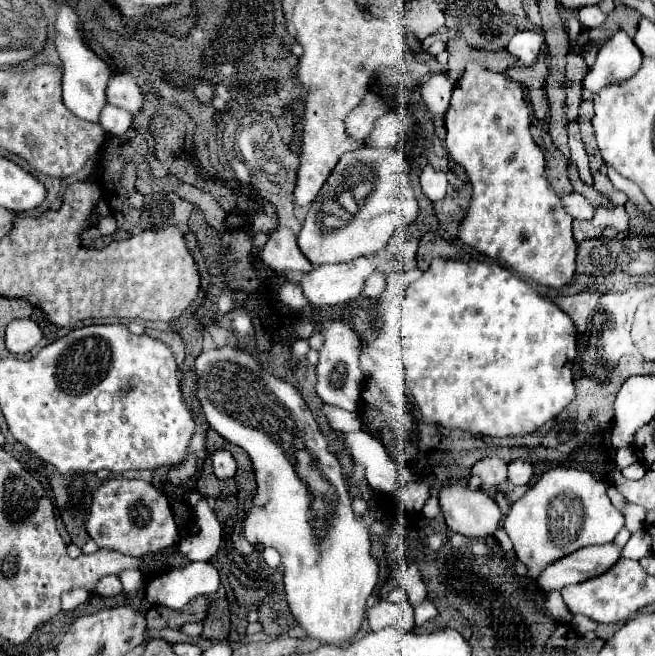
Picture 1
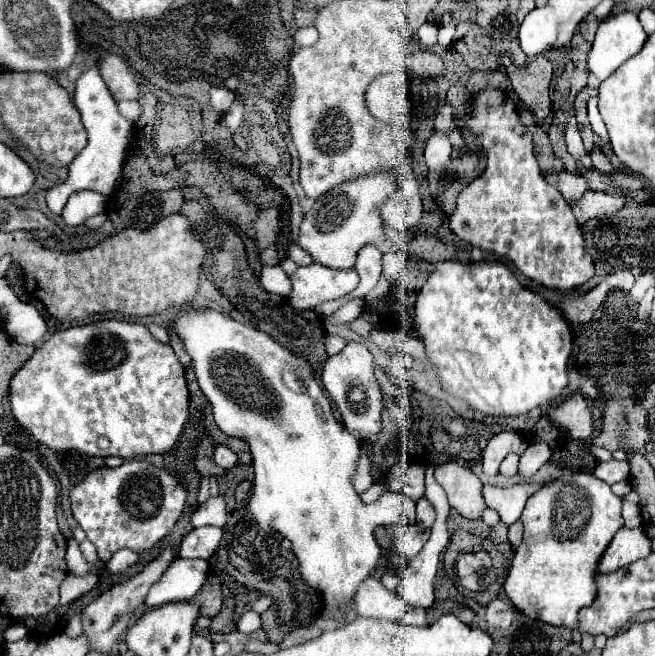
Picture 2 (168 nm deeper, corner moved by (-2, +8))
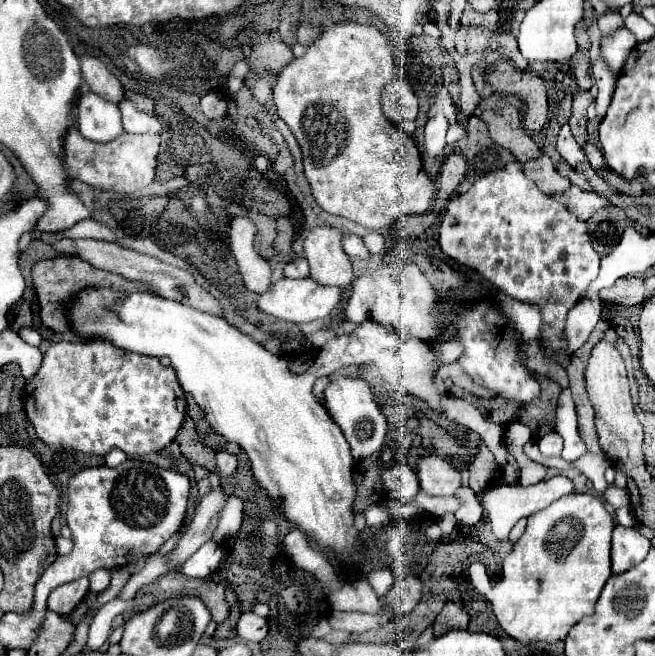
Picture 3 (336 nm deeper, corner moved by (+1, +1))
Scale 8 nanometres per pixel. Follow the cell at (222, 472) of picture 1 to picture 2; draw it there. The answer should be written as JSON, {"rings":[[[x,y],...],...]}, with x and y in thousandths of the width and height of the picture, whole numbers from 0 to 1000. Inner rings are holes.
{"rings":[[[334,678],[334,681],[328,684],[328,706],[331,706],[334,712],[340,712],[340,715],[353,715],[353,712],[362,706],[362,694],[359,694],[350,681]]]}

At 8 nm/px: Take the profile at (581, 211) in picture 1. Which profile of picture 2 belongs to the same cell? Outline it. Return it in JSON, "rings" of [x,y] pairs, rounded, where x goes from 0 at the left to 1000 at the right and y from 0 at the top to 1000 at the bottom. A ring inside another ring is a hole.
{"rings":[[[841,261],[841,264],[832,264],[832,273],[844,285],[850,285],[866,306],[884,303],[884,297],[890,297],[890,288],[896,288],[893,273],[887,267],[869,264],[869,261]]]}

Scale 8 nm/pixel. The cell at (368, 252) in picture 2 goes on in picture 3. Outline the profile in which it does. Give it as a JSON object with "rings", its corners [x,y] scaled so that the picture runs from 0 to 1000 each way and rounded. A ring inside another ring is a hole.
{"rings":[[[534,357],[525,366],[525,381],[531,384],[531,390],[547,393],[547,396],[562,396],[562,390],[565,390],[562,381],[559,381],[559,375],[556,375],[556,369],[553,369],[553,363],[544,360],[544,357]]]}

